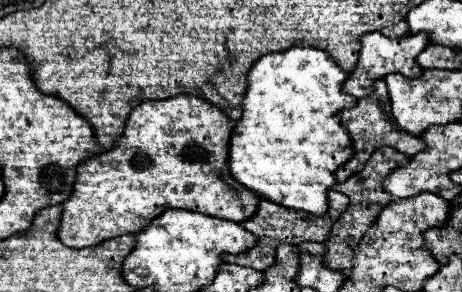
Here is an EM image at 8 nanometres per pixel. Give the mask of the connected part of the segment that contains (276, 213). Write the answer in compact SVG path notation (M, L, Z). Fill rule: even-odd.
M331 190L329 192L329 212L323 214L323 216L313 216L313 214L307 214L307 212L299 212L299 210L291 210L291 208L285 208L285 206L279 206L271 200L263 200L257 216L253 216L251 220L243 222L243 228L251 230L257 238L259 238L259 244L255 248L251 248L249 252L245 254L239 254L239 256L223 256L225 262L231 262L231 264L239 264L239 266L251 266L255 270L267 270L275 264L275 246L277 244L301 244L301 242L325 242L329 238L329 230L331 226L335 224L335 220L347 210L349 206L349 198L337 190Z

